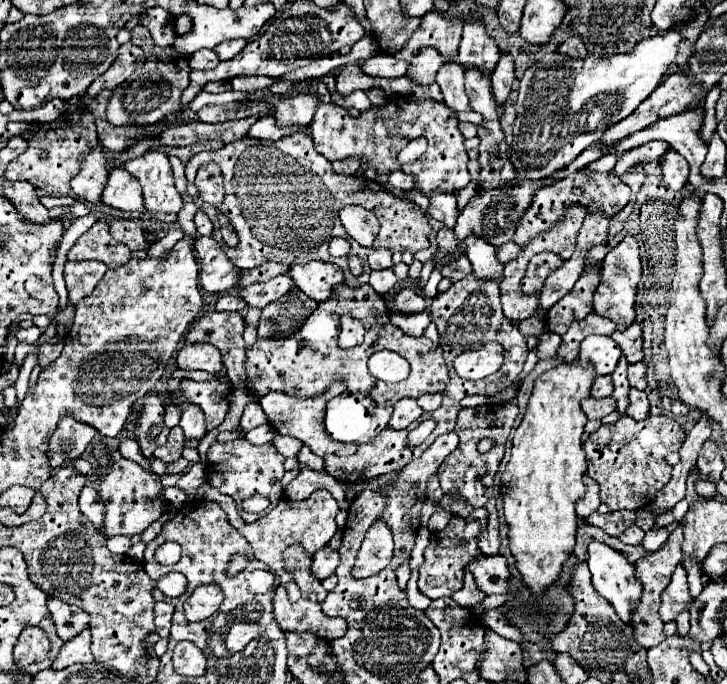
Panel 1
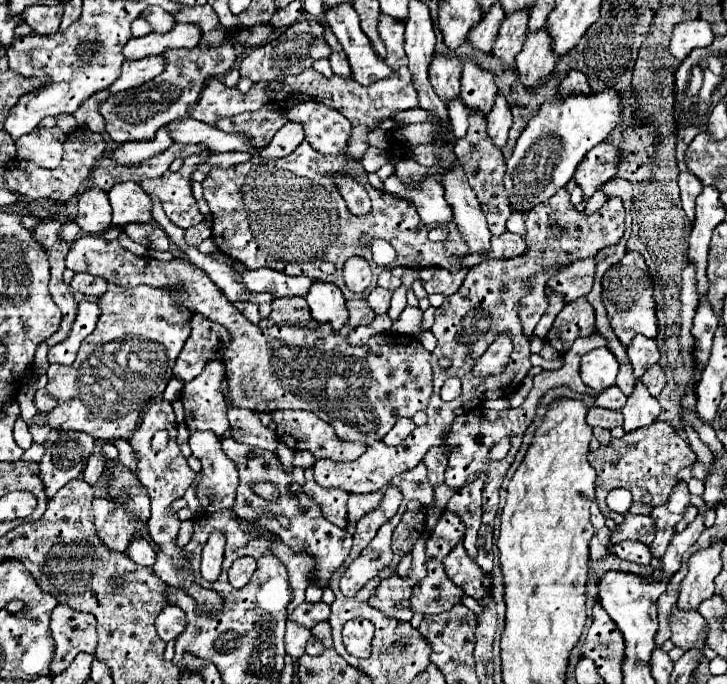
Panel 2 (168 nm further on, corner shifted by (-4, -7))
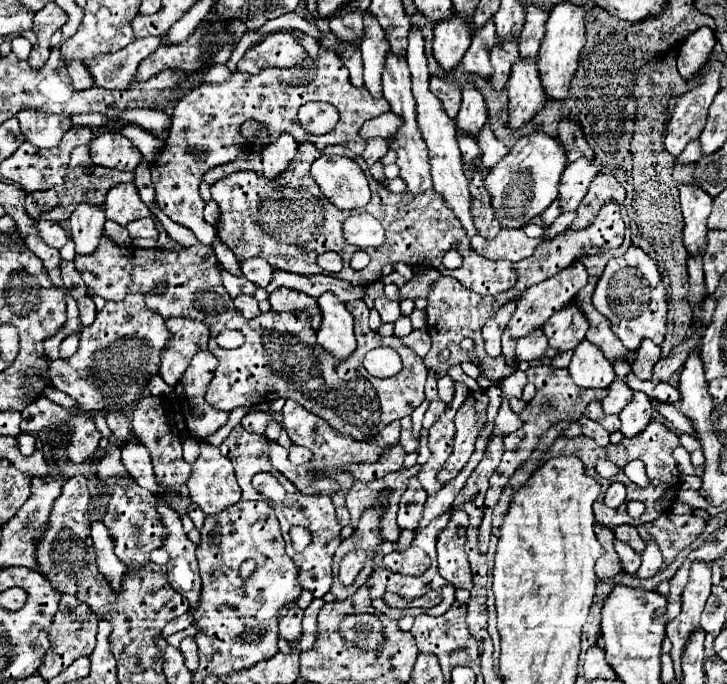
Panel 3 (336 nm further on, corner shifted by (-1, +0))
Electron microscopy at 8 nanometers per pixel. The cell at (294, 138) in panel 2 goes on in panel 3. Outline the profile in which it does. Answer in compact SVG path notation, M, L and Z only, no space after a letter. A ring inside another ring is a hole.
M283 133L275 143L263 149L261 161L263 161L263 175L267 179L277 179L293 161L297 153L297 143L293 141L291 135Z

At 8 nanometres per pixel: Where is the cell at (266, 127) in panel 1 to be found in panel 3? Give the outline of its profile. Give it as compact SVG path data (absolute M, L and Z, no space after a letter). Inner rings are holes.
M125 109L125 113L121 113L121 121L139 125L159 139L165 139L165 127L171 123L169 115L159 109Z

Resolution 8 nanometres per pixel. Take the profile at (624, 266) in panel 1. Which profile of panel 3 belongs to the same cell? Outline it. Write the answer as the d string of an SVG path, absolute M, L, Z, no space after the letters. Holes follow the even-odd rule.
M631 245L623 257L611 259L593 291L595 309L611 323L613 333L629 351L637 351L643 339L661 345L667 333L667 291L657 263L639 247Z

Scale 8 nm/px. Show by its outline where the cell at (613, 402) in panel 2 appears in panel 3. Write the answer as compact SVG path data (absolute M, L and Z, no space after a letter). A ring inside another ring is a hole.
M615 379L609 387L609 395L601 401L603 411L609 415L619 415L621 409L631 401L631 397L633 397L633 391L627 387L627 383L621 379Z

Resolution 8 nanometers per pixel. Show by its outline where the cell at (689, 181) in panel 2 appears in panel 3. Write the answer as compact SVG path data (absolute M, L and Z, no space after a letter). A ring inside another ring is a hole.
M683 185L679 189L681 199L681 211L683 211L683 243L689 255L699 253L705 255L707 245L707 217L711 213L711 197L701 189L693 185Z

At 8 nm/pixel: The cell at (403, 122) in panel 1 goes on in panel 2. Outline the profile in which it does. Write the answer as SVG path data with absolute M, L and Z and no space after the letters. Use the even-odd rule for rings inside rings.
M300 102L286 112L288 120L300 122L306 132L306 142L324 156L344 156L352 124L320 102Z

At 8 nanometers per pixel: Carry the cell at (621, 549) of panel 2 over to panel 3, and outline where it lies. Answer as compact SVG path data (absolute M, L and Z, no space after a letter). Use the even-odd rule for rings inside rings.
M615 541L615 551L623 563L623 571L625 573L635 573L641 565L641 557L623 541Z

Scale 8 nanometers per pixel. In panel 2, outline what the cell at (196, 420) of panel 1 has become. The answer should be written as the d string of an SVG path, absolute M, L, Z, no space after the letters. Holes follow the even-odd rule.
M192 432L188 440L192 456L202 462L202 478L196 494L206 512L218 512L234 504L238 486L238 470L234 462L222 452L220 438L214 432Z

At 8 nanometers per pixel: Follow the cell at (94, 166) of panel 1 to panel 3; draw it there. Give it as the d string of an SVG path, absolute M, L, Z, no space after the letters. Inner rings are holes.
M81 203L69 219L69 235L75 243L77 255L89 255L97 249L103 233L105 213L103 207Z

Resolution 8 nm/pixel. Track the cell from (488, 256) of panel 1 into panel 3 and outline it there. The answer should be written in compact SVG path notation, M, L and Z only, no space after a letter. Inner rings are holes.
M411 27L409 31L409 47L407 47L407 65L411 71L411 83L413 83L413 97L417 103L417 123L423 135L423 141L429 147L429 159L431 159L431 177L433 177L433 189L437 193L441 193L441 197L447 201L449 209L453 209L453 213L457 215L457 219L461 221L467 237L473 237L477 233L475 225L473 225L473 217L471 217L471 195L469 195L469 181L463 173L463 161L461 161L461 153L459 153L459 145L457 145L457 131L455 131L455 121L445 113L441 101L429 91L429 69L427 69L427 57L423 51L423 35L419 31L419 27Z

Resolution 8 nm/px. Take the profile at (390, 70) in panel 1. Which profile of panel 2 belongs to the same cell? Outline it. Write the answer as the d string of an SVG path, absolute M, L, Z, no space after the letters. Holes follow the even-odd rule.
M338 4L336 8L326 8L324 14L346 56L350 56L352 78L356 82L368 86L376 80L392 76L392 70L388 70L384 58L376 54L368 36L364 36L364 32L360 30L360 20L352 4Z

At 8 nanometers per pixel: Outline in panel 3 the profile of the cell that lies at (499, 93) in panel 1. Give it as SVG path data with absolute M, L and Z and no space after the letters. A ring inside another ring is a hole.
M489 123L483 127L483 131L477 137L477 143L481 147L481 167L483 169L493 169L493 165L497 165L497 161L501 161L501 157L505 157L505 153L509 151L509 147L505 147L489 129Z

